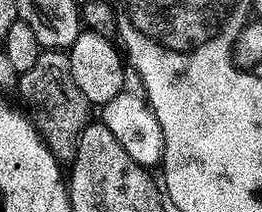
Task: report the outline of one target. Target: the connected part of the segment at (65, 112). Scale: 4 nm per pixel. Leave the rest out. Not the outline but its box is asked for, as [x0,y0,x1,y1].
[19,51,90,161]

